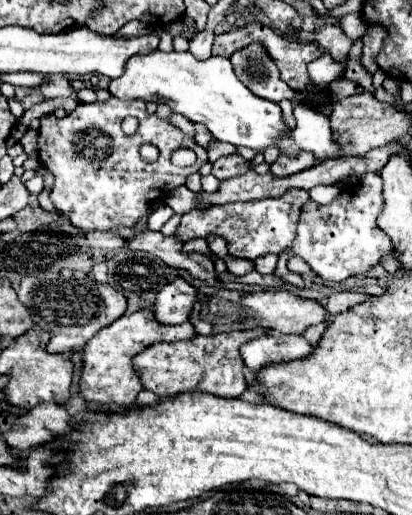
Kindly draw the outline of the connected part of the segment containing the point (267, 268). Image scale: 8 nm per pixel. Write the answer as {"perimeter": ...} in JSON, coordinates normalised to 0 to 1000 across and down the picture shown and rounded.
{"perimeter":[[[646,493],[646,497],[631,497],[617,505],[617,524],[631,528],[631,532],[660,532],[665,520],[670,520],[670,505],[675,497],[670,493]]]}

